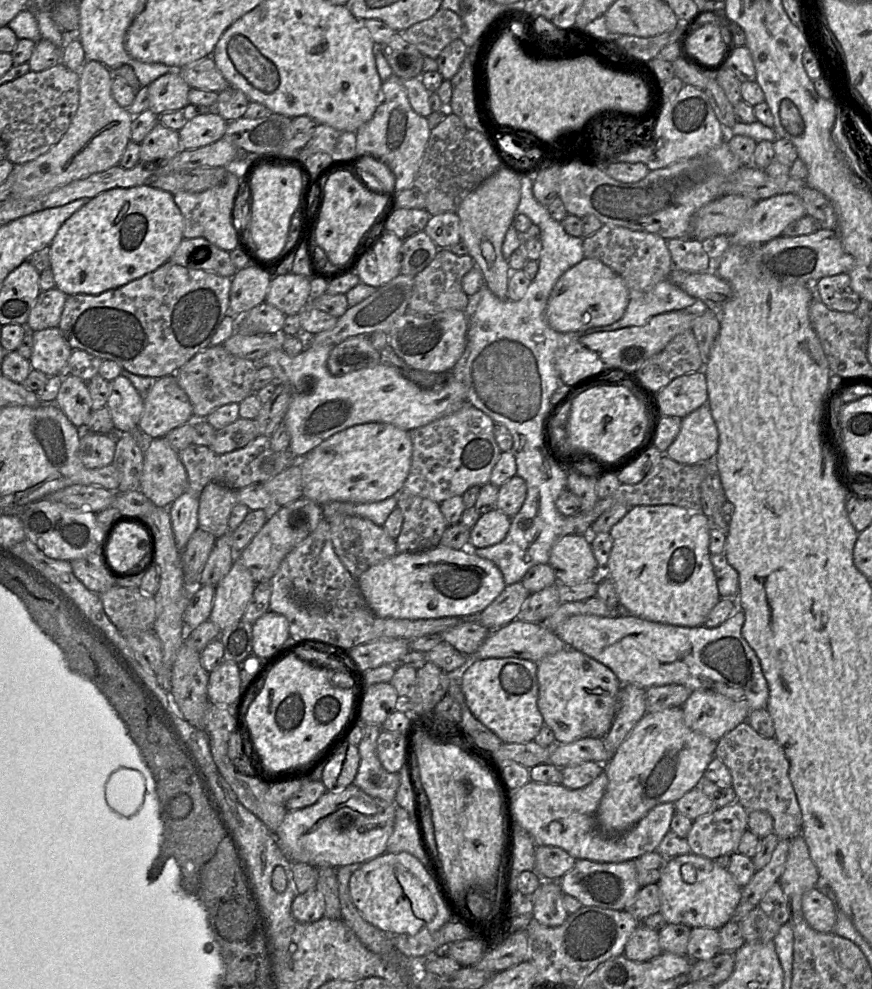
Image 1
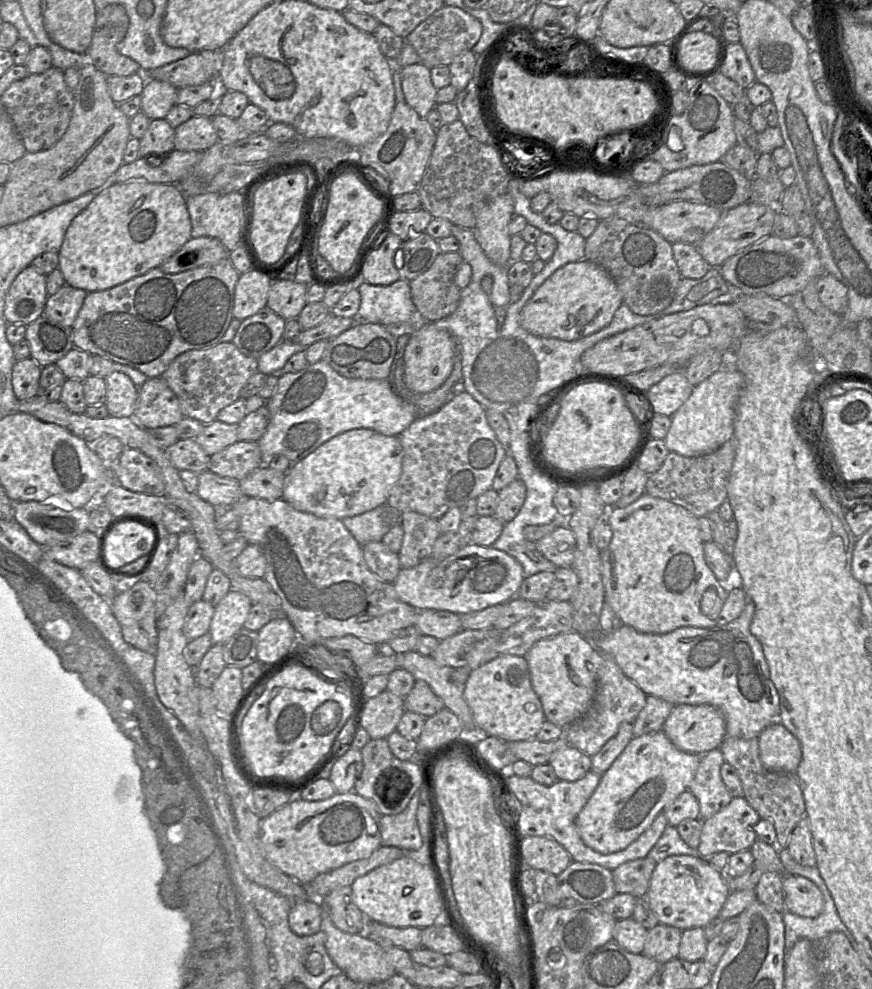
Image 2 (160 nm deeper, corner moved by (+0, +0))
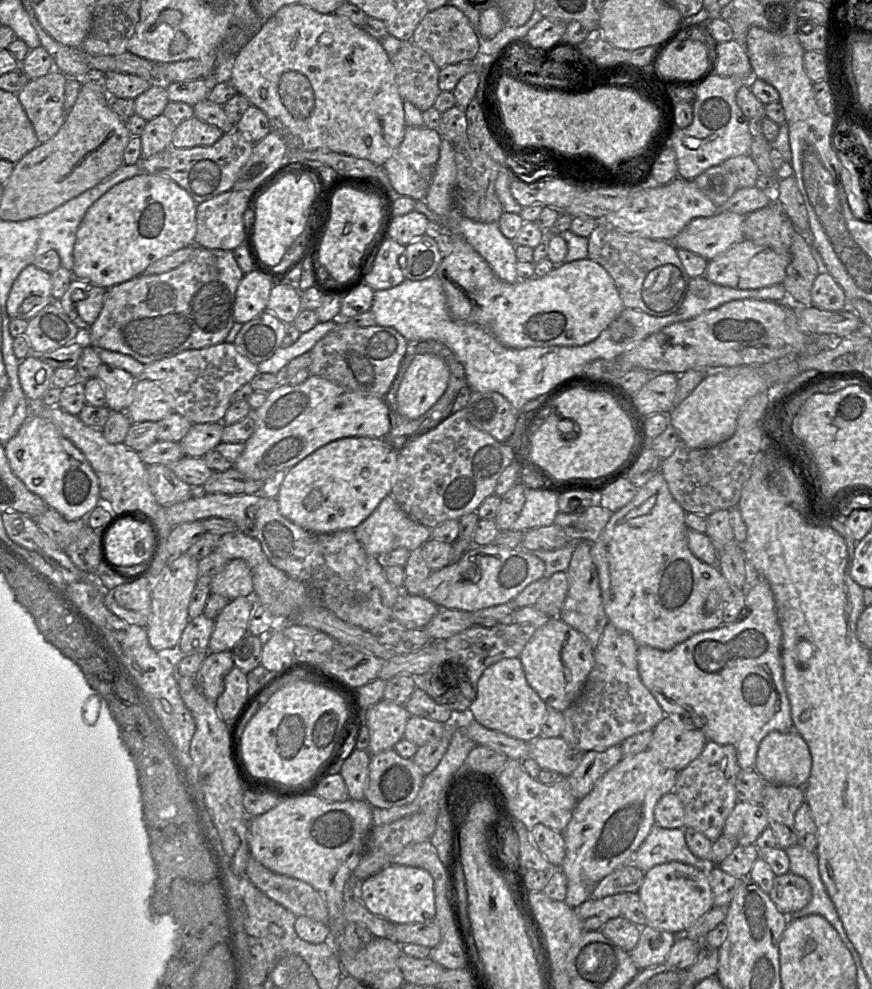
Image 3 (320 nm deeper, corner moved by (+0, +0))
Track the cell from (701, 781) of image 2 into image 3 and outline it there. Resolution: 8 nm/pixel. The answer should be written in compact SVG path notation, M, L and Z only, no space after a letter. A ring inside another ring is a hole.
M707 741L699 756L678 772L673 789L683 805L684 828L701 832L711 842L722 835L725 821L737 802L735 780L740 770L734 746Z

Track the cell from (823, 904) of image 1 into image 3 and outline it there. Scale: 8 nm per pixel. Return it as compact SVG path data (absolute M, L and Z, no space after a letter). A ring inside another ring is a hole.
M791 872L776 876L769 897L777 909L787 916L801 910L812 899L812 889L809 882Z

